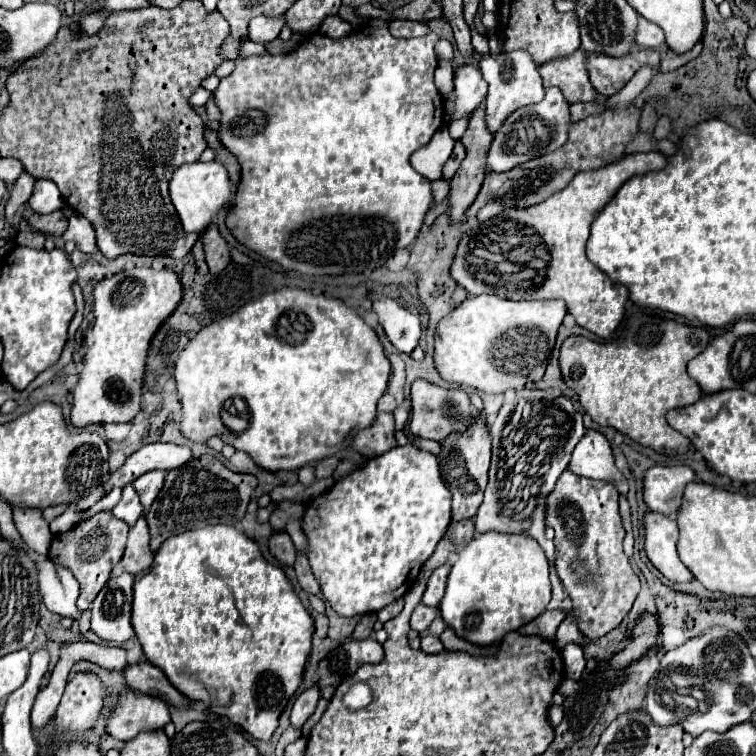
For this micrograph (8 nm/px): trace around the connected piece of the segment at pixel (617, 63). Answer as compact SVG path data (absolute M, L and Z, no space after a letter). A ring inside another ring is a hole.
M635 45L627 57L607 57L599 53L587 55L587 69L589 79L597 93L609 97L615 95L625 87L625 83L645 65L653 67L653 71L659 71L661 55L655 49L643 49ZM595 55L595 57L593 57Z

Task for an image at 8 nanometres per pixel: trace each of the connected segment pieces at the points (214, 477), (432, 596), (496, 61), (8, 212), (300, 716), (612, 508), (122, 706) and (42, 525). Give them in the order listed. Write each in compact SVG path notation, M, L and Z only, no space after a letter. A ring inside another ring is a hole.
M203 455L191 459L187 465L171 469L165 477L165 485L153 501L151 509L145 513L151 531L151 551L155 553L159 545L179 533L205 525L233 525L243 519L247 503L257 487L257 479L245 473L233 473L217 457Z
M447 561L447 563L441 565L441 567L437 567L437 569L431 573L421 603L429 605L429 607L437 607L437 605L439 605L439 601L443 599L443 593L445 593L445 581L447 581L447 575L449 575L449 567L451 567L451 561Z
M513 51L513 53L501 53L501 55L487 55L481 63L479 69L483 73L483 79L489 83L489 93L487 93L487 127L491 133L495 133L501 123L509 117L519 107L525 105L535 105L543 99L545 87L539 77L539 67L535 65L531 53L527 51ZM503 61L503 63L501 63Z
M23 173L23 175L19 177L19 181L13 185L11 197L9 197L7 207L5 207L5 219L7 219L9 225L13 225L13 217L15 217L17 209L19 209L25 201L29 201L29 197L31 197L31 193L33 193L33 185L35 185L35 179L33 179L29 173Z
M311 687L311 689L303 691L303 693L295 699L295 703L293 703L291 717L289 717L291 727L301 729L301 727L303 727L303 723L305 723L305 721L311 717L311 713L315 711L317 701L319 701L319 691L317 691L315 687Z
M567 469L545 501L545 525L555 531L555 567L573 603L575 623L589 639L597 639L615 629L633 607L641 589L641 581L629 557L623 553L625 529L617 511L617 499L619 491L615 483L585 479ZM585 567L595 569L589 571Z
M129 689L119 697L119 703L113 707L107 721L107 733L115 739L129 741L141 731L163 729L169 721L171 713L165 701Z
M13 507L13 521L17 531L21 533L23 541L37 553L47 555L49 543L51 543L51 531L49 523L41 517L39 509L19 509Z

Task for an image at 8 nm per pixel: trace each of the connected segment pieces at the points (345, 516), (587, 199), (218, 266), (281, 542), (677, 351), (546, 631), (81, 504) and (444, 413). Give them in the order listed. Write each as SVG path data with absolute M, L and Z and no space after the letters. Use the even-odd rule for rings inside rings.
M411 443L369 459L361 469L337 481L327 493L311 499L303 517L309 541L309 565L325 599L341 617L379 613L385 605L403 597L417 579L423 563L451 521L451 491L445 487L433 453L419 451Z
M635 153L625 155L621 161L609 163L601 169L591 169L577 173L573 181L561 189L559 193L553 193L543 203L531 205L527 209L505 209L499 217L489 219L483 223L477 233L465 233L459 241L459 249L451 267L451 277L469 291L469 295L481 295L481 293L493 293L503 299L563 299L567 303L569 313L575 317L577 325L583 329L595 333L601 339L609 339L625 315L625 303L629 299L629 289L625 285L617 285L611 281L603 271L599 271L585 255L585 245L589 239L589 225L593 219L601 213L601 209L613 199L613 195L621 189L625 181L629 181L635 175L659 171L667 165L667 159L657 153ZM503 267L513 267L515 271L507 273Z
M215 221L207 227L207 233L205 233L205 259L207 259L207 267L209 267L209 271L213 275L219 273L219 271L223 271L227 267L227 263L231 261L229 247L221 239Z
M281 531L281 533L273 533L271 541L269 541L269 549L271 553L277 557L277 561L281 565L295 565L295 559L297 559L297 551L295 551L295 545L291 541L291 537Z
M637 313L627 319L619 341L591 341L585 337L569 337L561 345L559 365L563 371L565 383L577 393L579 403L587 415L599 425L613 427L643 447L651 447L657 453L665 455L683 455L689 449L687 437L667 425L667 411L691 405L697 401L703 391L687 375L687 363L697 357L709 343L709 335L701 325L681 325L671 319L663 319L655 313Z
M561 609L545 611L537 619L533 619L531 623L523 625L519 629L519 633L523 633L523 635L541 635L545 641L553 641L555 631L557 631L557 627L563 619L565 619L565 613Z
M99 485L99 487L97 487L97 489L94 492L87 495L87 497L83 497L83 499L80 499L76 503L75 508L79 510L86 510L92 507L102 497L103 497L102 486Z
M425 379L413 381L411 403L413 403L413 415L411 415L411 423L409 423L411 433L425 437L425 439L433 439L433 441L441 441L443 437L447 437L453 431L467 429L471 415L475 415L475 411L471 409L471 403L469 403L469 395L465 391L443 389Z

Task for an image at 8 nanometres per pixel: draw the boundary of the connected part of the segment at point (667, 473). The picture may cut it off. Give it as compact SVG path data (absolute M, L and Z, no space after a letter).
M651 467L645 473L643 499L647 507L661 515L675 515L681 509L683 491L697 475L691 467Z

